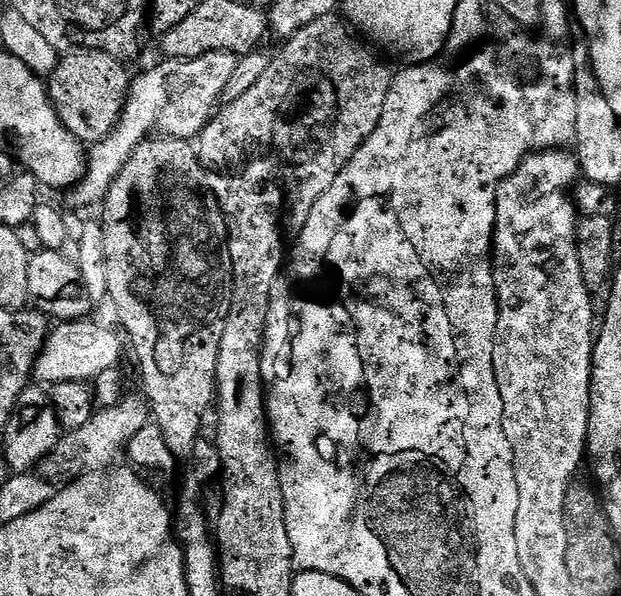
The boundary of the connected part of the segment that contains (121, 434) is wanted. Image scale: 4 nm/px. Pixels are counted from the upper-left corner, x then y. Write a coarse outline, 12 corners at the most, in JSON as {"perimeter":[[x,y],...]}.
{"perimeter":[[125,396],[61,436],[38,466],[59,482],[111,466],[150,423],[143,396]]}

